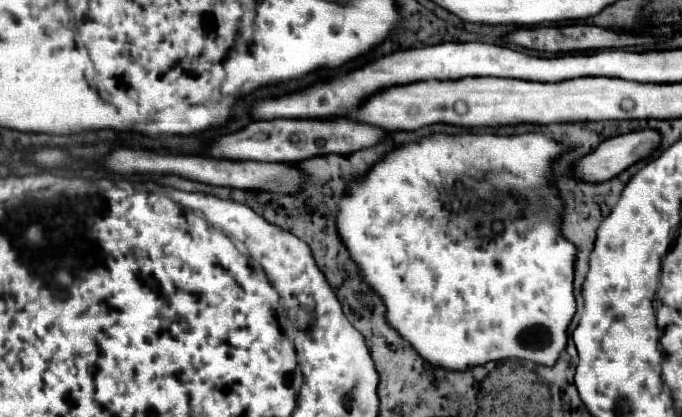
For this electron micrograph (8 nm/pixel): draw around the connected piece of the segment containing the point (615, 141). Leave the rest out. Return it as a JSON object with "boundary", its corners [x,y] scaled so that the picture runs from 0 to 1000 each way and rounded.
{"boundary":[[[934,312],[934,317],[922,317],[922,321],[890,331],[867,369],[849,379],[843,388],[843,403],[840,403],[837,417],[840,417],[843,432],[852,432],[852,436],[867,436],[867,441],[890,436],[890,432],[902,427],[905,417],[911,417],[913,408],[919,408],[934,384],[949,379],[966,350],[966,341],[969,341],[969,326],[960,321],[960,312]]]}

